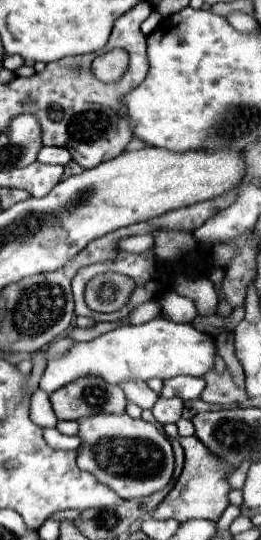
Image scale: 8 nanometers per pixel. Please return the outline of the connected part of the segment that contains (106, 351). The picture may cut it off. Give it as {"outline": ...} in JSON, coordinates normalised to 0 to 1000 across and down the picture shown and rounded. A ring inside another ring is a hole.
{"outline":[[[594,587],[548,602],[448,606],[341,635],[280,635],[280,643],[180,672],[149,720],[203,728],[310,698],[387,698],[425,713],[471,713],[479,706],[563,706],[579,698],[648,702],[678,694],[778,698],[816,683],[824,631],[808,620],[747,609],[732,598],[663,598],[625,587]]]}

